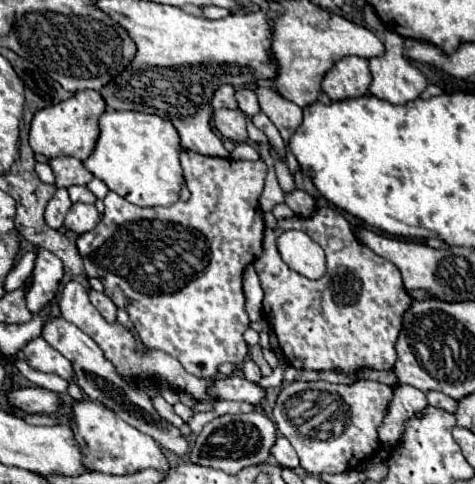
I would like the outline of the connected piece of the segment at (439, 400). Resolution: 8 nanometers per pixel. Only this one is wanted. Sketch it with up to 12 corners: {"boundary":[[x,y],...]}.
{"boundary":[[428,391],[426,399],[432,407],[456,411],[456,401],[438,391]]}

